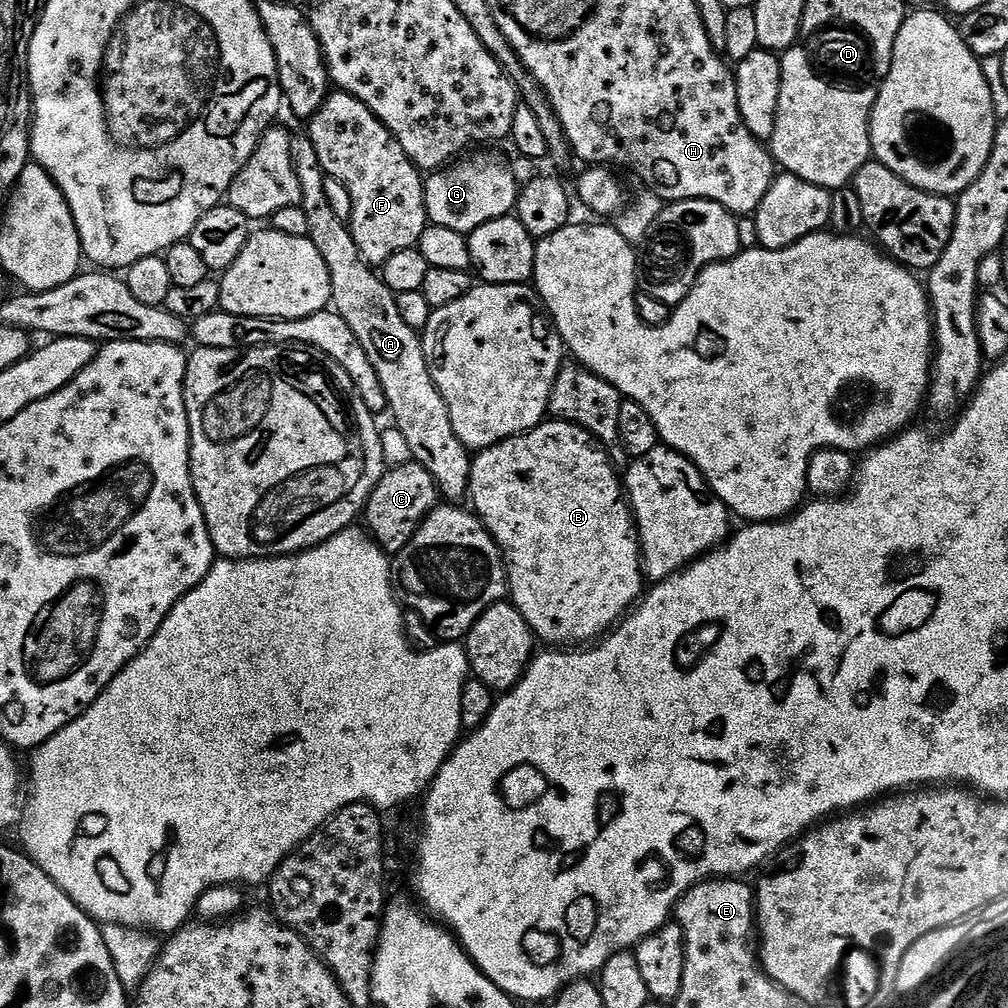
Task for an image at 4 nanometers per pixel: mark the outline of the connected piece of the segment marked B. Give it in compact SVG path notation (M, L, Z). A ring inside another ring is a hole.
M552 418L539 424L537 428L531 428L529 432L523 432L521 436L511 436L501 444L483 449L472 461L472 473L468 483L470 501L472 500L473 504L471 507L475 515L480 517L486 531L496 539L496 545L500 548L500 555L503 556L508 569L510 603L521 612L522 618L532 629L535 639L540 642L545 640L548 643L545 645L548 646L584 646L589 642L599 641L609 629L619 625L625 619L626 613L641 599L645 591L646 577L642 563L642 547L634 513L626 499L626 488L622 483L621 473L620 476L616 473L611 458L603 450L605 451L601 441L597 440L592 433L579 428L571 420Z

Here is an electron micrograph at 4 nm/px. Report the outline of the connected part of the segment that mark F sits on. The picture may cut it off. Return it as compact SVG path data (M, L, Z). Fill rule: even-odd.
M339 90L329 95L310 127L310 139L325 177L342 182L350 194L352 237L365 260L383 266L390 254L417 247L430 223L424 205L425 177L392 131L360 99Z

